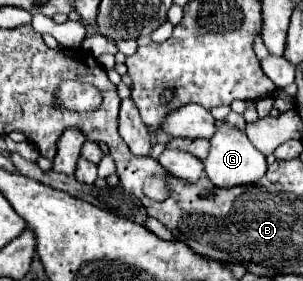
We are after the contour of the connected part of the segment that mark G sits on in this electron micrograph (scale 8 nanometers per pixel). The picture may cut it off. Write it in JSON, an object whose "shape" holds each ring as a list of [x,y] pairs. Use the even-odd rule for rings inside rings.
{"shape":[[[222,125],[210,139],[210,155],[204,159],[204,171],[216,187],[234,187],[258,181],[268,169],[266,157],[248,141],[246,133],[232,125]]]}

